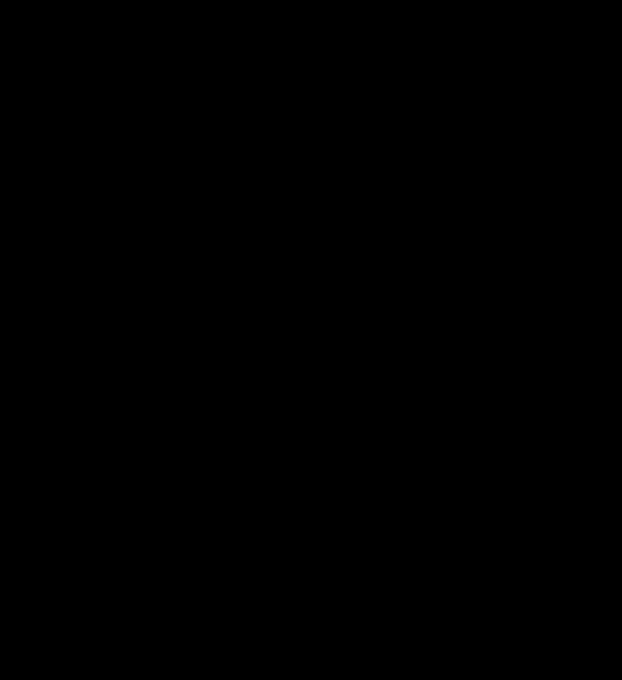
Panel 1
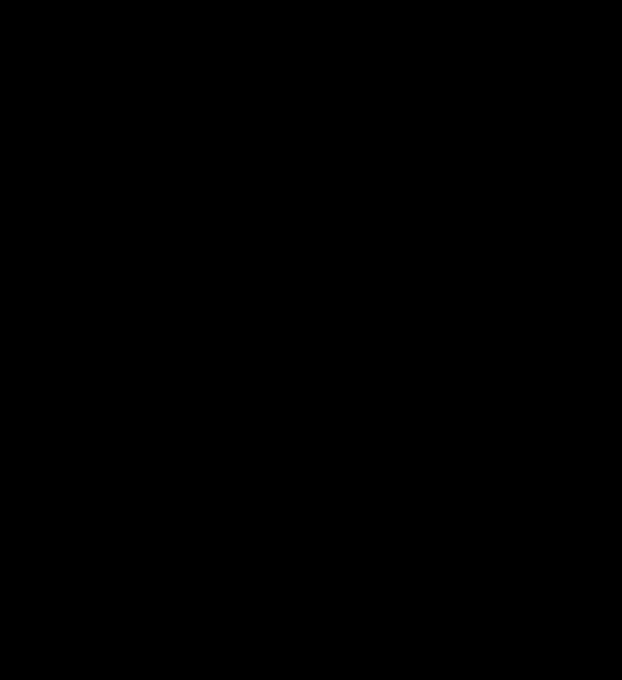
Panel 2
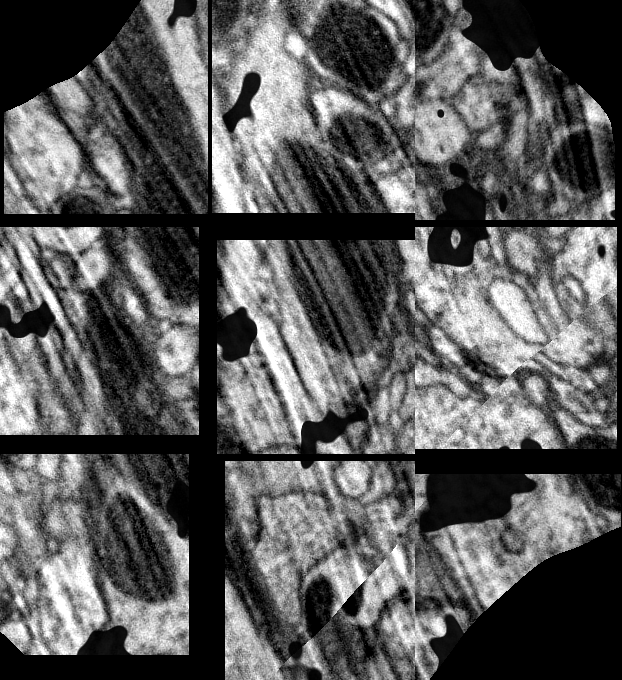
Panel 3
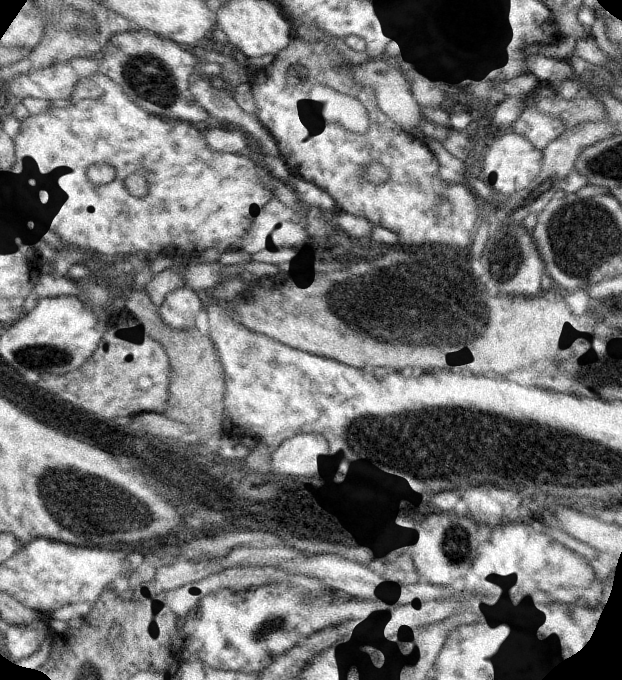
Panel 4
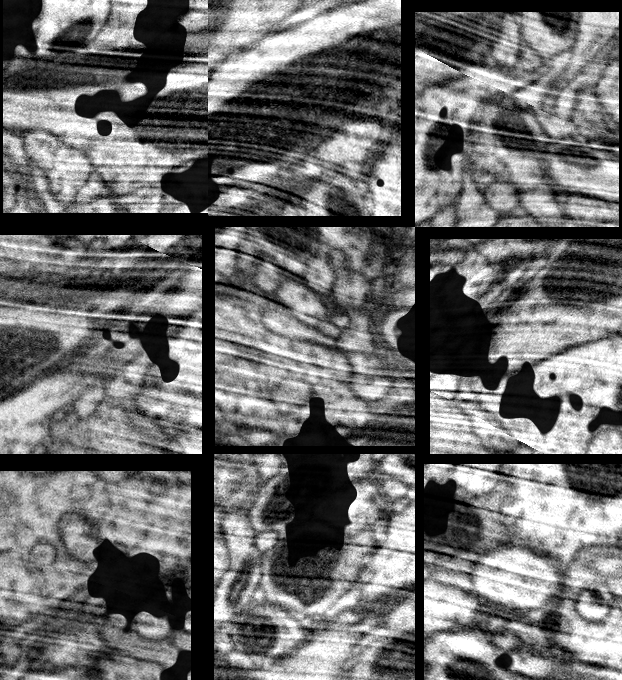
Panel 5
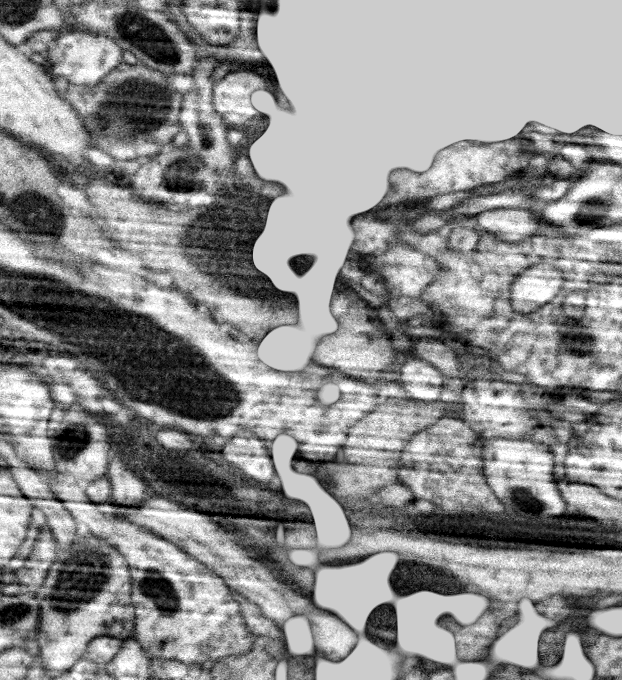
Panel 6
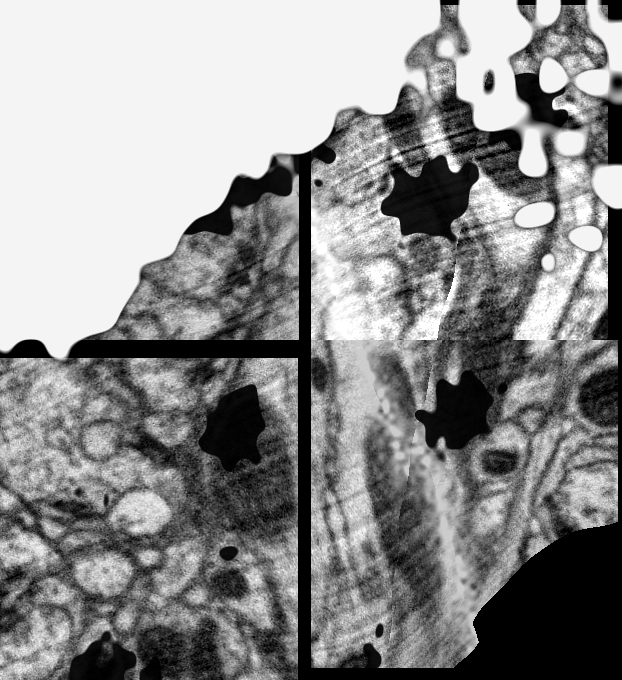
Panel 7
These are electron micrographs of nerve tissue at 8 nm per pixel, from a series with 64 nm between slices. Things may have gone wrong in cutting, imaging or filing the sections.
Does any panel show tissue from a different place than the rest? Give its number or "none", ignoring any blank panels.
none

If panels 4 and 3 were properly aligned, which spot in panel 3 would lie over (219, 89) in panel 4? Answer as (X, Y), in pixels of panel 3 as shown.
(592, 404)

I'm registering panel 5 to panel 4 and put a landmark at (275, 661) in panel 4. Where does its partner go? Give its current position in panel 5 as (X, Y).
(459, 170)

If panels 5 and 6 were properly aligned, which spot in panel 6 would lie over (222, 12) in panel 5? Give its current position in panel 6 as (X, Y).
(178, 242)

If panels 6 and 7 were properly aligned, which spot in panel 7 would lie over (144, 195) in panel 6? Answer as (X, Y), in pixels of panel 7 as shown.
(268, 611)

